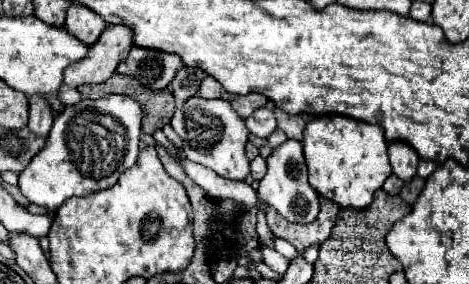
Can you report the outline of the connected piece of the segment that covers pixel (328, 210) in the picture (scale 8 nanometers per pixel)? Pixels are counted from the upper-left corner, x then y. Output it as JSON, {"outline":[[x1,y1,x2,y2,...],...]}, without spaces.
{"outline":[[320,196,320,212,312,224,292,224,278,216,278,212,272,206,266,206,266,218,268,228,276,238,288,240,300,254,304,254,308,246,322,244,330,236,338,210,340,206,336,202]]}

